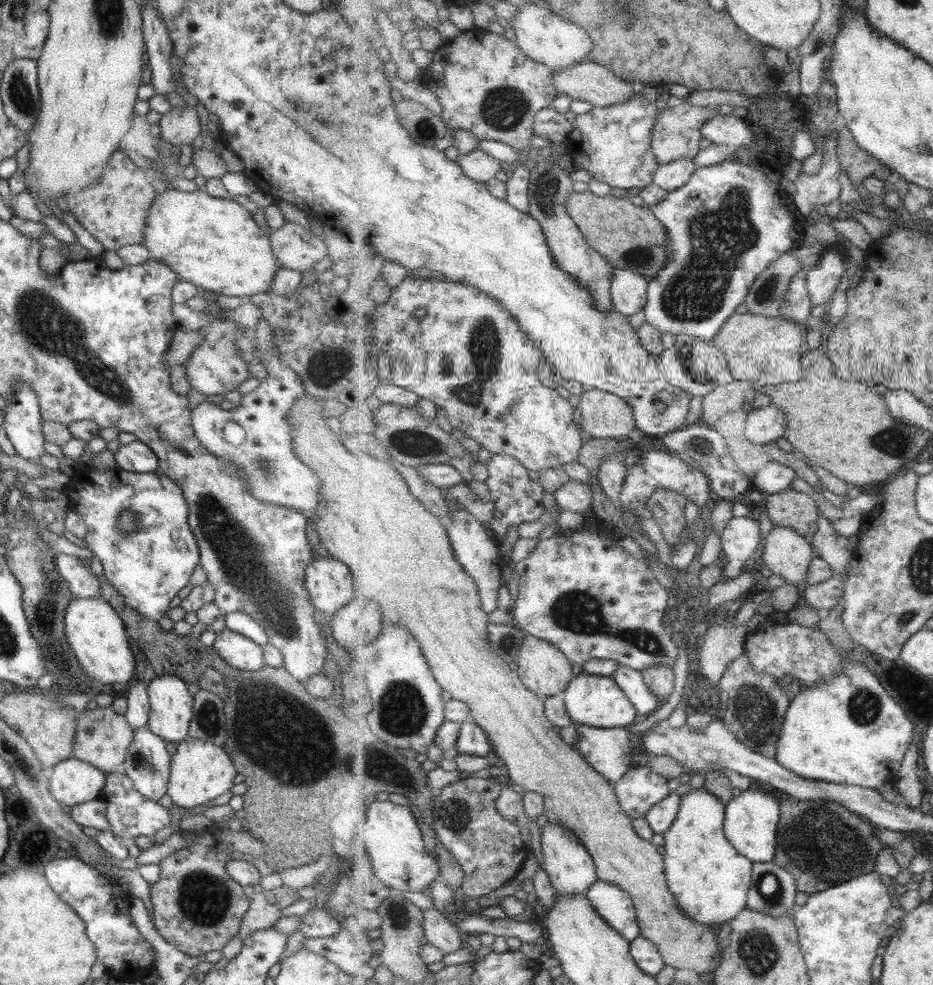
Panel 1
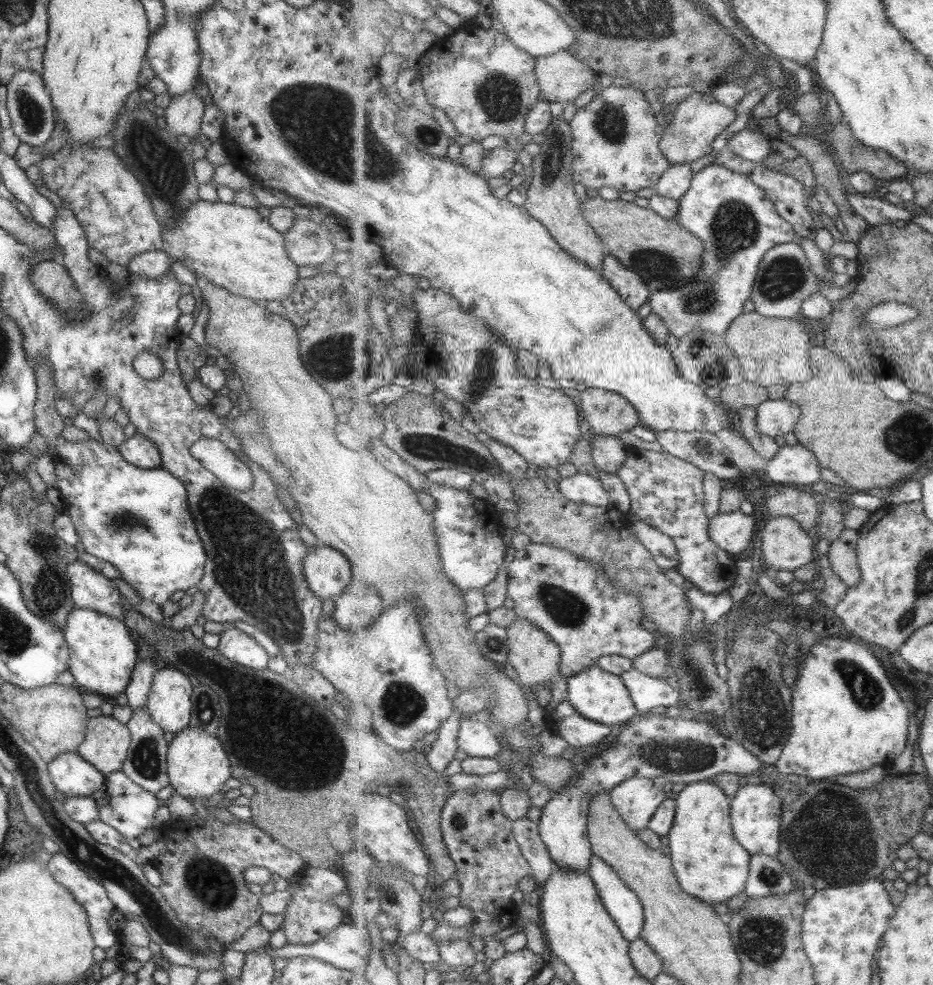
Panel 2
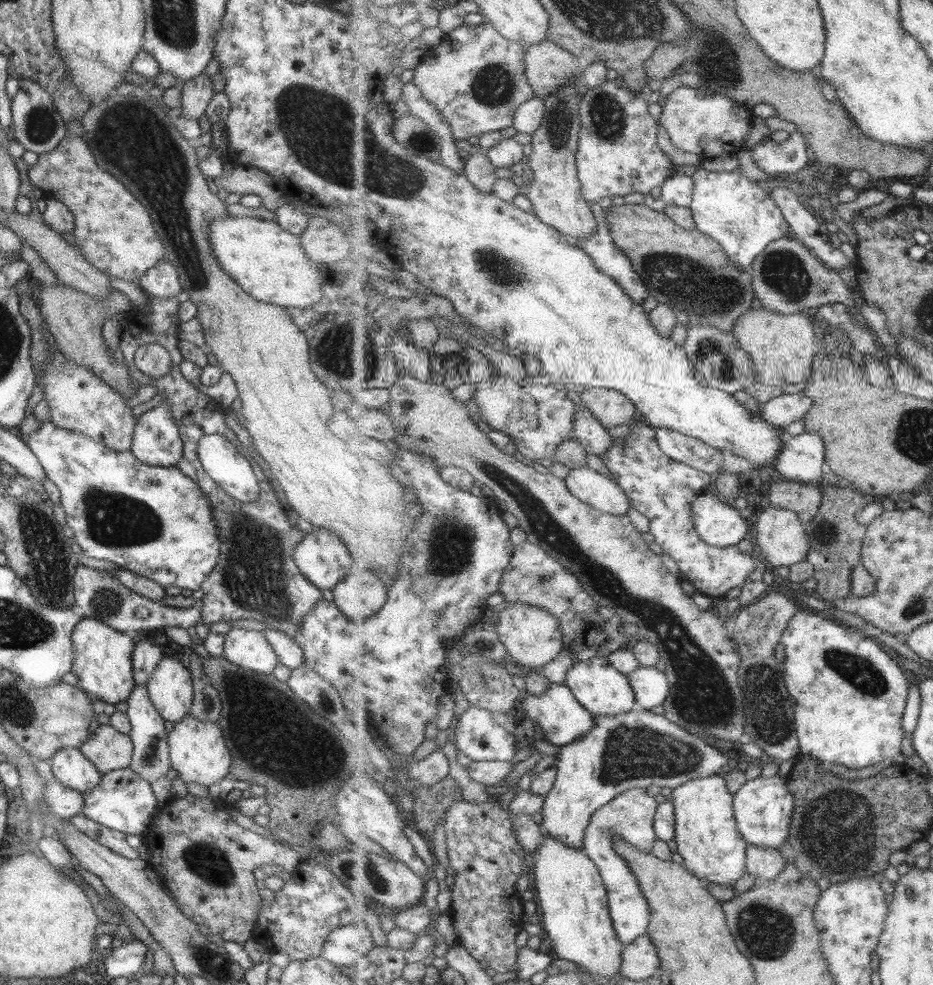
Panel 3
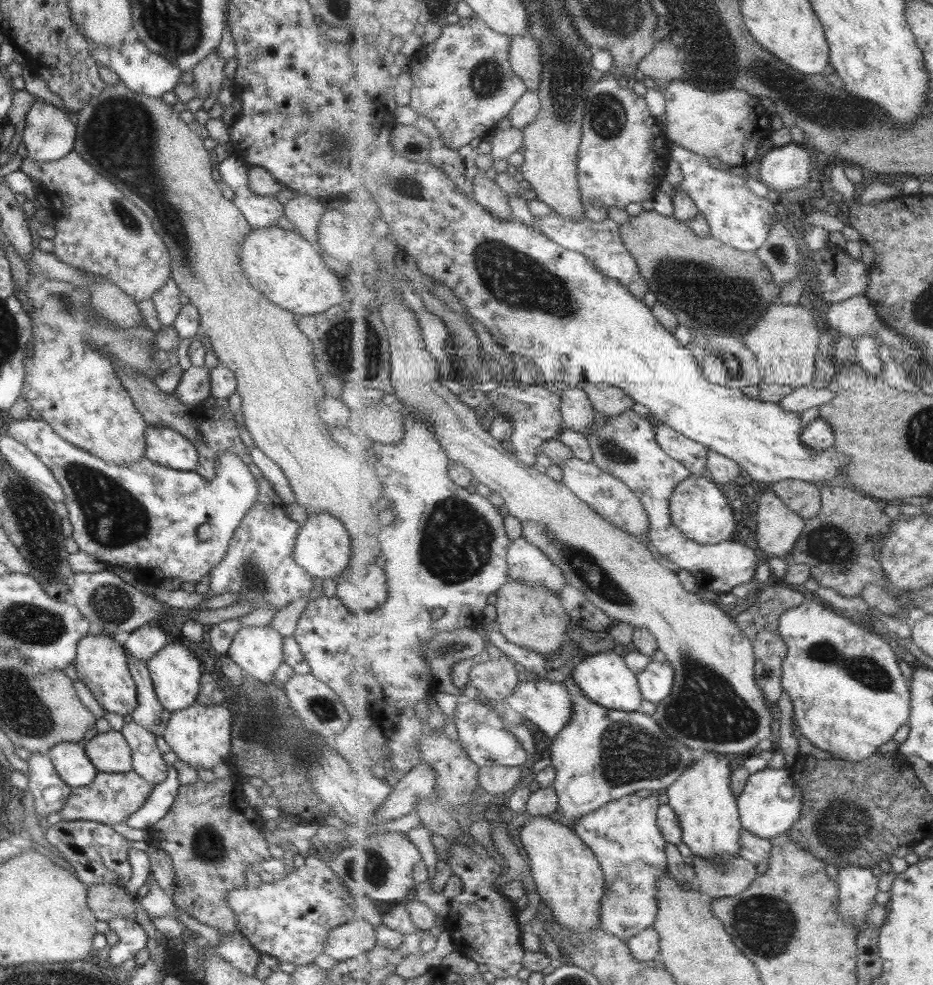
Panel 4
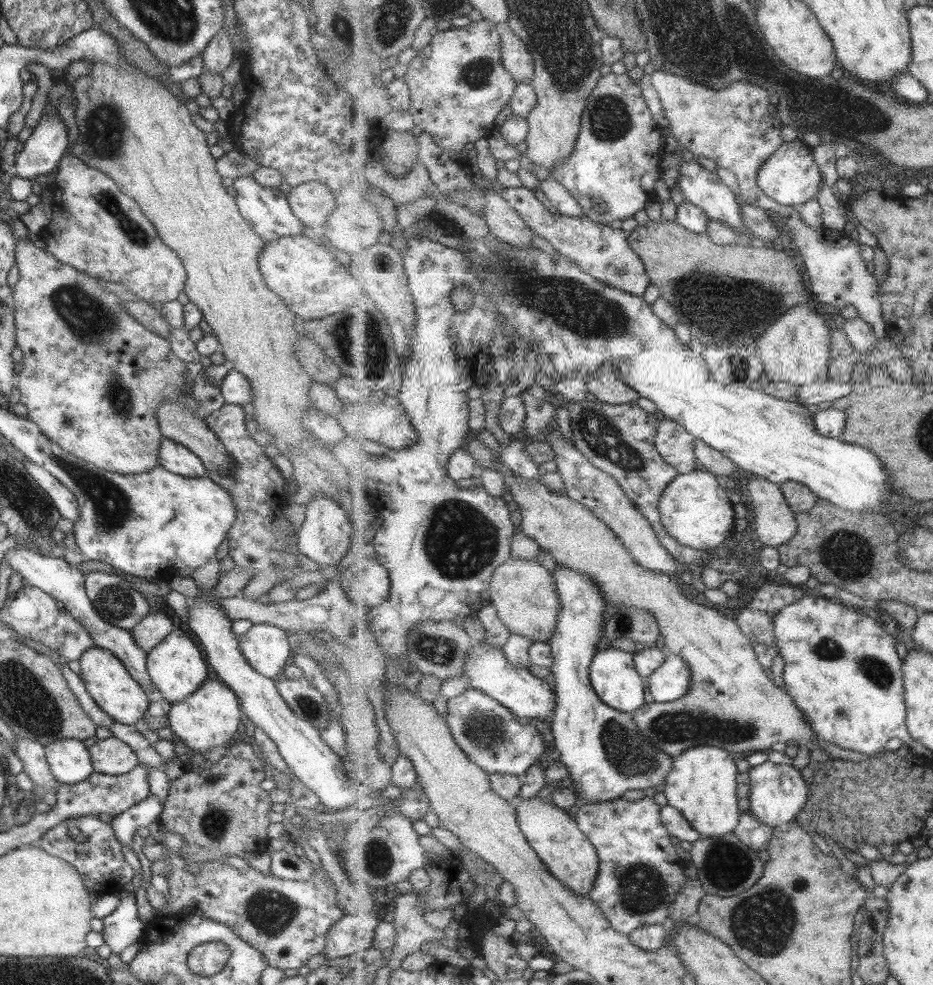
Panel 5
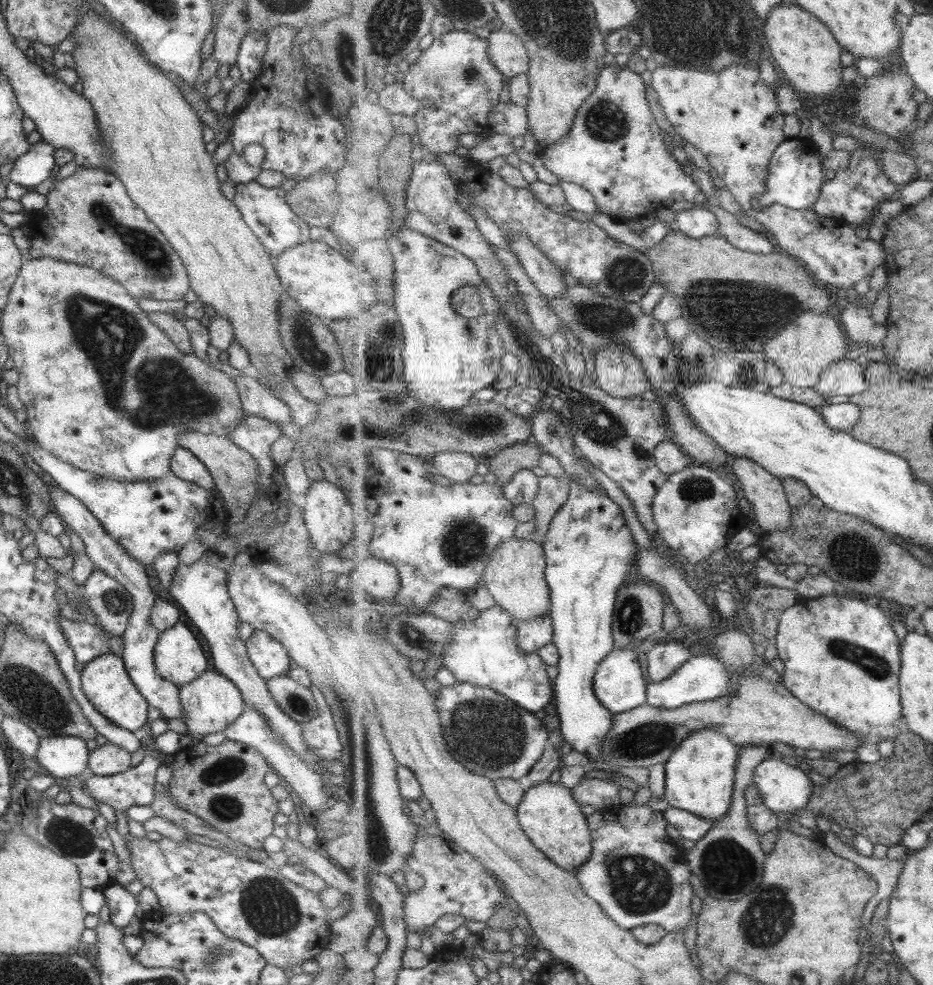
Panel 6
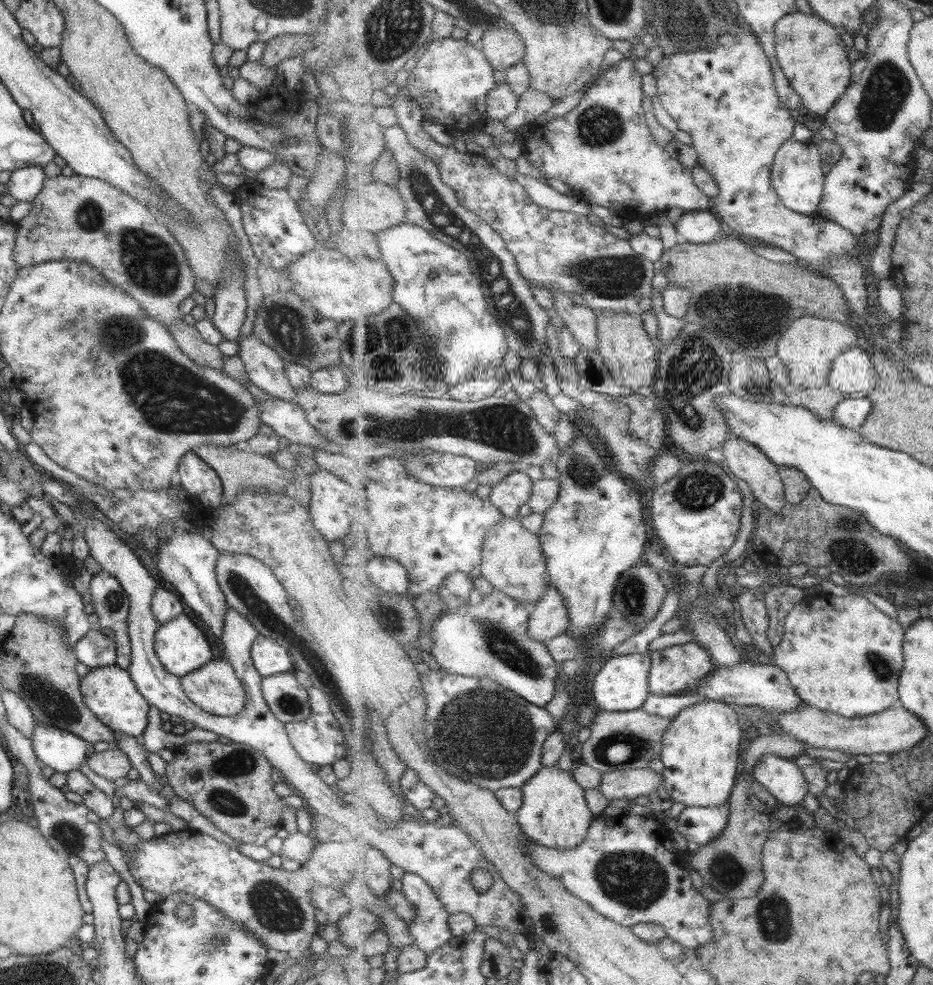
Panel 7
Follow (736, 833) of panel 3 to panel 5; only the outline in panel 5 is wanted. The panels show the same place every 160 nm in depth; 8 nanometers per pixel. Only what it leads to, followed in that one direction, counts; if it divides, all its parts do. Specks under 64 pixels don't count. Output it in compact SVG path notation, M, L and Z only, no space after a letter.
M695 746L674 759L672 771L664 784L668 804L678 808L683 816L704 835L721 839L734 832L740 823L742 810L738 803L738 764L731 752L716 746Z

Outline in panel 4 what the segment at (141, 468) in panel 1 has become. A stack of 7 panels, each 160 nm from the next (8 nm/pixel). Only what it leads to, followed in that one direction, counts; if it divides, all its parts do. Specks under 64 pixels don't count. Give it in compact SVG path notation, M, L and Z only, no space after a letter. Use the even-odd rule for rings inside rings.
M191 366L183 371L172 395L179 402L190 404L193 407L209 398L208 368ZM146 425L143 438L146 460L179 472L195 470L195 447L181 433L171 427Z

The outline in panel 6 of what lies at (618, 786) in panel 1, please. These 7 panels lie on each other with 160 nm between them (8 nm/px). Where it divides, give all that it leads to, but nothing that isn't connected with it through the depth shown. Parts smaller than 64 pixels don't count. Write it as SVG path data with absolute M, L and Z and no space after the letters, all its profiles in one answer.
M629 802L597 809L587 817L592 832L592 855L588 862L579 866L577 873L574 873L581 881L584 891L597 900L621 928L633 931L634 928L644 925L658 924L666 928L667 932L682 934L693 918L691 902L695 898L695 892L691 886L688 860L677 852L675 842L671 842L671 836L667 834L664 812L653 810L646 803L635 805Z

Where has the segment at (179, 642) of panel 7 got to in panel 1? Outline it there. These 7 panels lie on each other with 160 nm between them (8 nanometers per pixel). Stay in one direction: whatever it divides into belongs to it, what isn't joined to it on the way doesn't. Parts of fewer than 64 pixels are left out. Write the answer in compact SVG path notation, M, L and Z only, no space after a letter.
M164 674L154 677L146 686L149 702L149 718L146 726L163 741L181 743L188 736L188 726L192 717L193 697L187 691L186 683L177 676Z

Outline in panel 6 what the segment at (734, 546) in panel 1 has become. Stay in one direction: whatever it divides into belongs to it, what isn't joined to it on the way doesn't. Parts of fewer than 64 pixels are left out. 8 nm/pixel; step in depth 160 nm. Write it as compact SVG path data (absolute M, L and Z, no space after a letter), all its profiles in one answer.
M709 465L689 466L682 472L668 475L668 480L663 487L656 492L656 500L653 501L653 516L655 524L660 532L660 544L666 549L675 549L684 556L690 565L695 565L701 560L709 558L715 550L726 547L729 540L748 527L746 515L739 510L737 492L728 480L723 480L716 472L716 467Z

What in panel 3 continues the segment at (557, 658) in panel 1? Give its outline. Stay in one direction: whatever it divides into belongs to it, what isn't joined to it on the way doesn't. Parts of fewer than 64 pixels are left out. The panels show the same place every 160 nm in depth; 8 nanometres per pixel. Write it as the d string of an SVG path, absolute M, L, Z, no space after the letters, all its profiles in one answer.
M509 603L501 611L496 631L501 642L507 647L509 658L525 670L541 672L545 664L555 660L564 649L564 633L560 620L551 612L523 603Z

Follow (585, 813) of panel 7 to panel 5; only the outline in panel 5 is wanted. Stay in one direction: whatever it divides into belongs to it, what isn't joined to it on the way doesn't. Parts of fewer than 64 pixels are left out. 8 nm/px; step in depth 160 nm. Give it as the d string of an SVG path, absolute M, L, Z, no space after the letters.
M536 796L517 801L516 810L521 830L553 876L577 894L590 896L600 872L601 861L597 847L579 828L576 817L568 814L567 809L555 806L552 801L545 802Z

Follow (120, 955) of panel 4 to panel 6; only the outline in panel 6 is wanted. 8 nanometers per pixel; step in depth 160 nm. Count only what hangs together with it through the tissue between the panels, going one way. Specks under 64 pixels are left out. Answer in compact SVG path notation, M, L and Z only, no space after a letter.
M116 882L109 883L102 889L102 893L109 910L110 923L123 932L123 928L135 916L135 908L137 908L136 896L133 896L125 887L118 885Z

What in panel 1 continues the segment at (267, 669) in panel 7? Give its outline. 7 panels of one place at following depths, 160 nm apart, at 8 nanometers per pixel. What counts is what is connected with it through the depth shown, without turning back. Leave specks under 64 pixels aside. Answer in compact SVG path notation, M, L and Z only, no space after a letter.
M223 629L217 634L212 649L237 670L259 670L263 665L261 647L252 640Z

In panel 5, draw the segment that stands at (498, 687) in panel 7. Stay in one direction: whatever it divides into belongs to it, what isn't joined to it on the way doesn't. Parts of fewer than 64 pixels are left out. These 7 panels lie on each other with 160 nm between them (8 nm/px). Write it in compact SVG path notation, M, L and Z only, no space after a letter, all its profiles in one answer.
M468 688L461 696L447 700L447 722L453 738L471 761L489 774L524 775L535 763L545 759L543 734L535 725L529 725L500 701L483 691Z

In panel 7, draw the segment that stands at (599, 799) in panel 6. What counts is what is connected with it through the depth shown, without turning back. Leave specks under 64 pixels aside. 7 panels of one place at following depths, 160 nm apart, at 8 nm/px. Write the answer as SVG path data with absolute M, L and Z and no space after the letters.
M647 768L615 769L602 774L598 790L608 799L634 799L645 795L655 801L655 790L664 786L662 773L655 773Z

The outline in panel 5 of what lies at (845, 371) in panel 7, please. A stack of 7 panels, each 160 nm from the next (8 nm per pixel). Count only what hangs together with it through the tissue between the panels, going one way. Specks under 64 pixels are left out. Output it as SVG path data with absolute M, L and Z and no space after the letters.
M817 381L813 384L800 386L798 402L809 408L821 402L833 402L834 400L849 396L854 391L853 383L839 383L829 381Z

